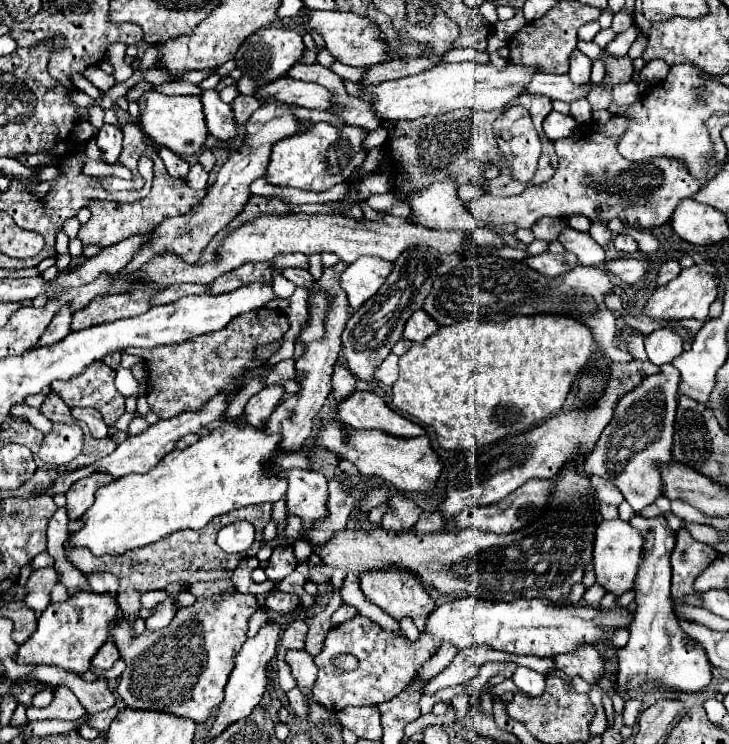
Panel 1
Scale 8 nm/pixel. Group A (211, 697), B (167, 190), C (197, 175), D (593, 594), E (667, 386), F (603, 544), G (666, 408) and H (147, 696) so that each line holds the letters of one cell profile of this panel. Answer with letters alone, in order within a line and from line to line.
A H
B
C
D
E G
F

